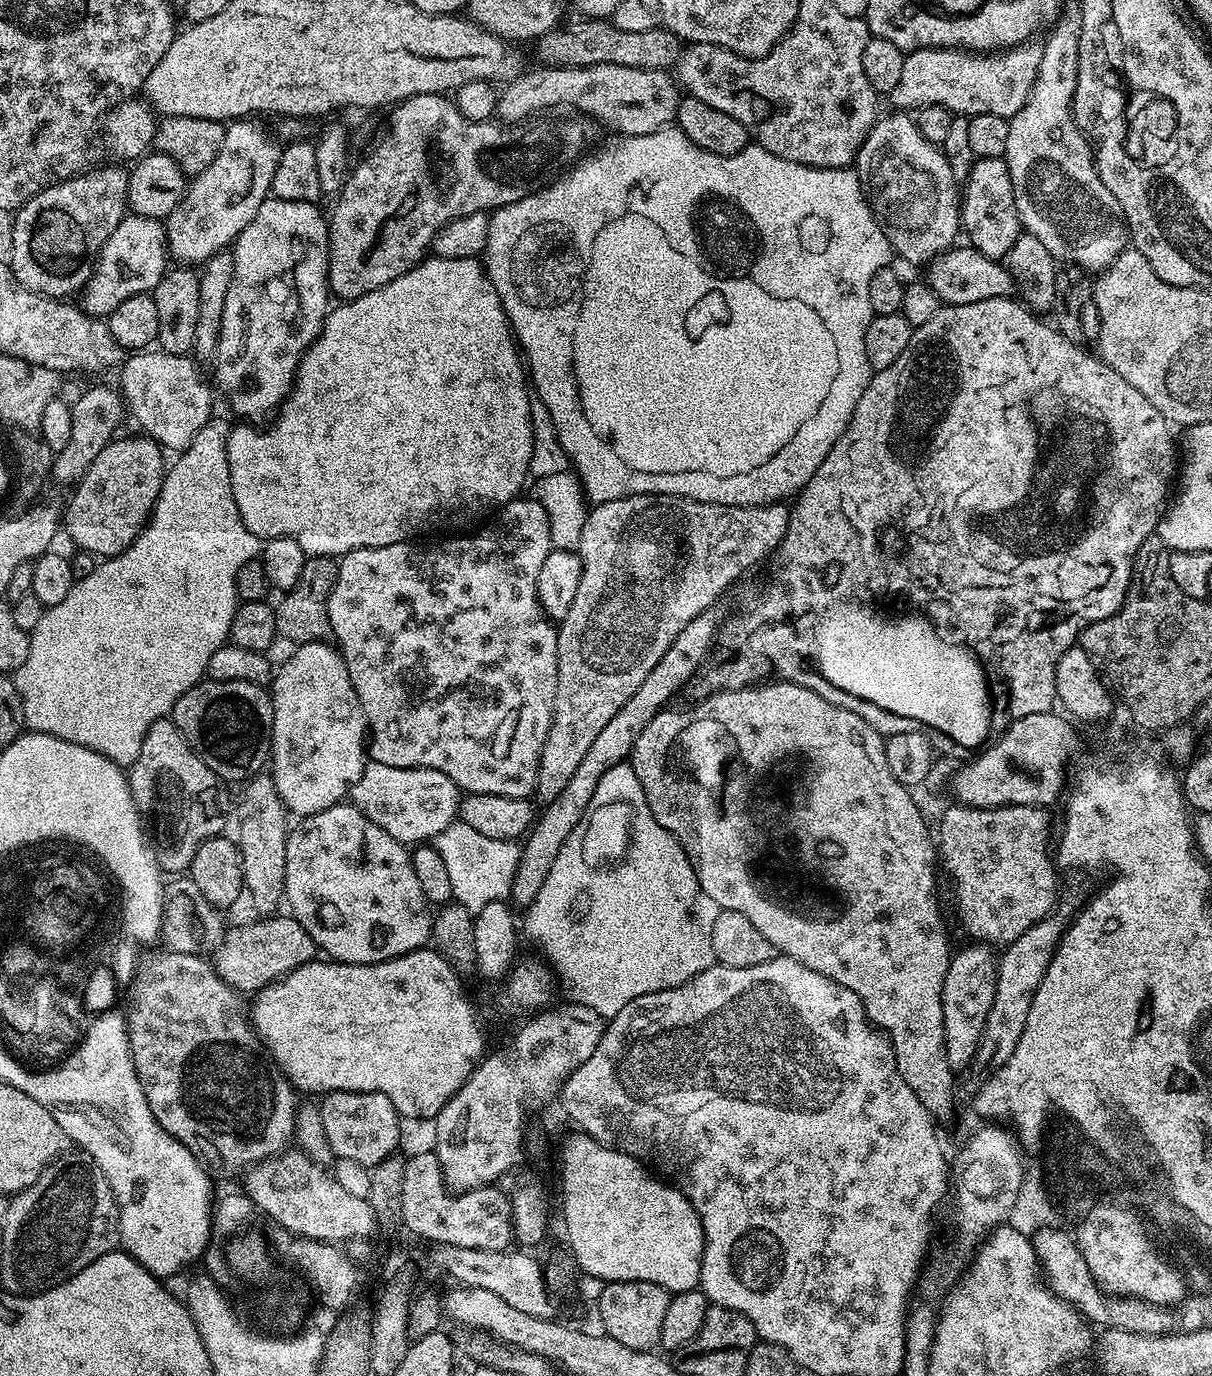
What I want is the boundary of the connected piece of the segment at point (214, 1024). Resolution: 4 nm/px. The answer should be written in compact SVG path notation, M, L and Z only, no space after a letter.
M161 951L157 956L150 957L144 965L139 965L140 981L137 982L136 993L132 996L132 1013L127 1013L126 1016L128 1041L134 1058L134 1070L138 1074L138 1082L142 1082L146 1102L154 1118L162 1126L162 1130L166 1130L174 1139L182 1142L182 1146L186 1146L186 1150L193 1152L196 1159L207 1165L209 1169L221 1168L224 1172L243 1173L259 1160L269 1160L289 1147L296 1130L297 1093L293 1089L291 1080L270 1059L268 1049L260 1041L256 1029L252 1027L249 1013L246 1011L245 997L235 988L231 988L203 955Z

